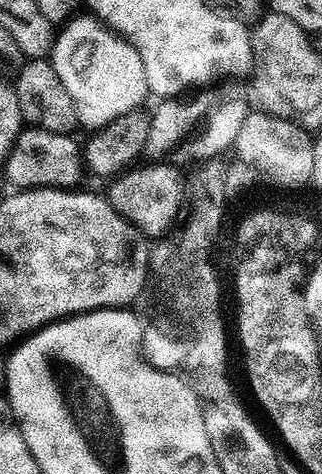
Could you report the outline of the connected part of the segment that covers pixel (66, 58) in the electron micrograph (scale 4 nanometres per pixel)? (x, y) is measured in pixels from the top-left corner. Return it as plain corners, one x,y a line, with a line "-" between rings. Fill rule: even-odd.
75,16
57,31
52,51
52,61
56,68
56,76
60,76
60,84
68,88
68,96
72,96
72,104
76,104
76,116
83,127
97,128
106,126
130,109
137,109
148,98
144,66
140,64
140,56
132,44
128,44
120,35
102,25
93,16

